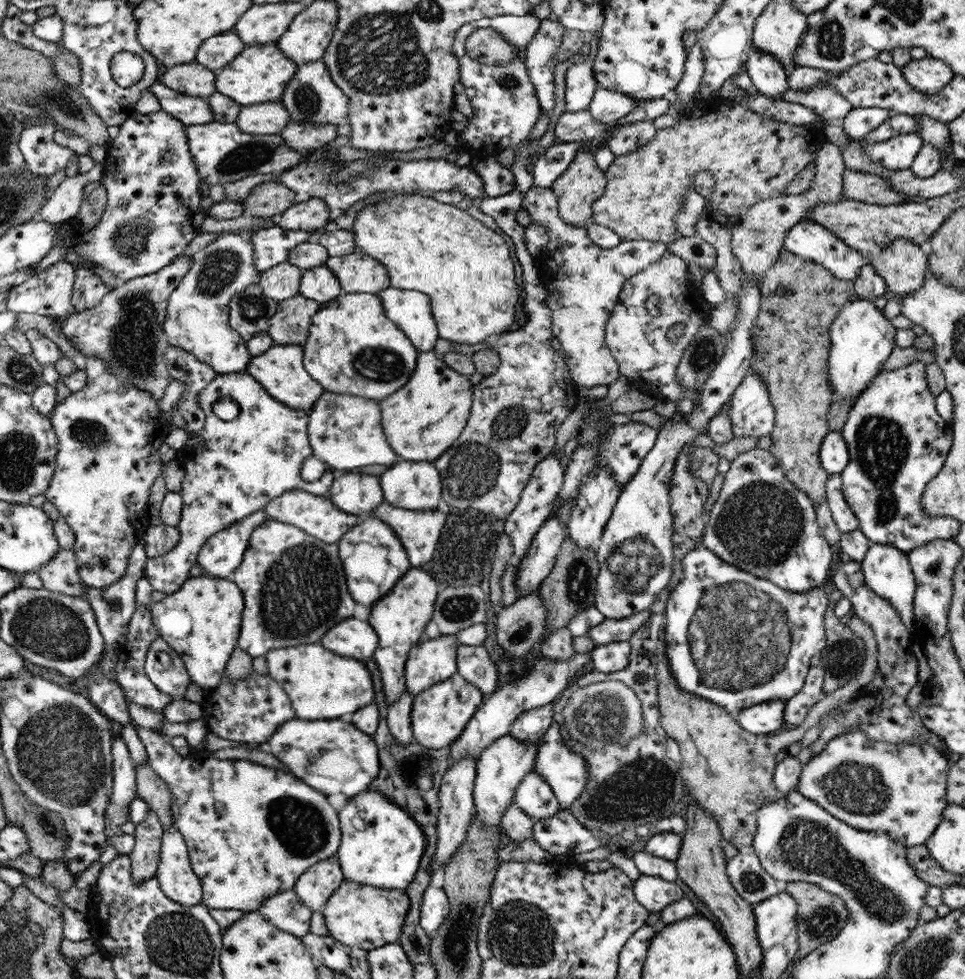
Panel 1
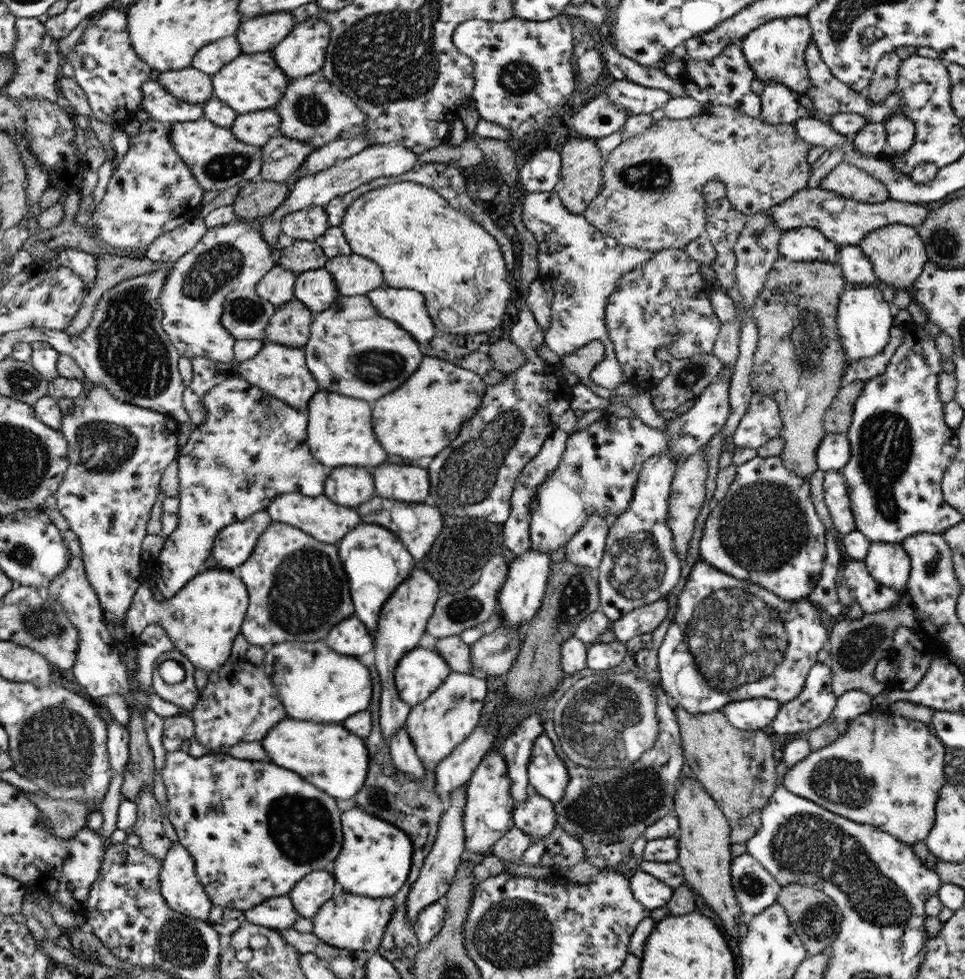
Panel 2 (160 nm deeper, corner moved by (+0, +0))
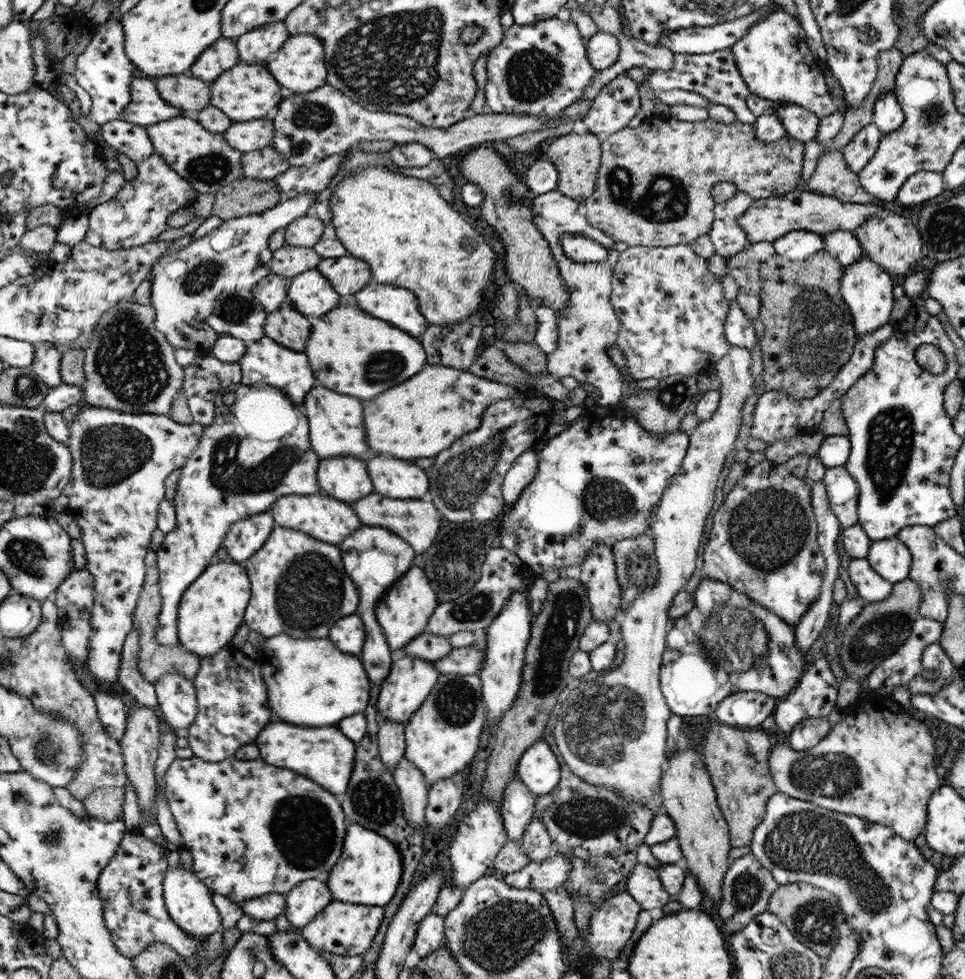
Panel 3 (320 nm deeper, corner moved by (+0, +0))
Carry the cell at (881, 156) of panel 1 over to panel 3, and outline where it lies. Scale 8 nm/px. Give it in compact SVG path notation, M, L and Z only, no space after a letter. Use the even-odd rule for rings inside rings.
M893 90L878 95L873 105L872 123L883 134L890 134L904 126L905 114Z

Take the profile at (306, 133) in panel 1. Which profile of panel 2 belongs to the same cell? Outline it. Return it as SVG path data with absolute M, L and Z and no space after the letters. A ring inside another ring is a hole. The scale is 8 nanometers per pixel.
M281 133L264 146L263 166L259 179L282 183L296 172L314 150L308 142L300 142Z

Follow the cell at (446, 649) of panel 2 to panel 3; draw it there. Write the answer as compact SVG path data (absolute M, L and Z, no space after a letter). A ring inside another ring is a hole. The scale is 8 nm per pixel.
M427 630L400 650L400 655L413 655L416 658L437 661L448 656L452 650L449 637L438 636Z

